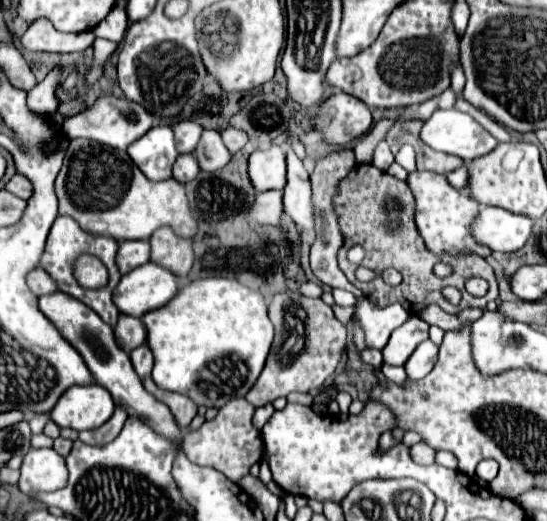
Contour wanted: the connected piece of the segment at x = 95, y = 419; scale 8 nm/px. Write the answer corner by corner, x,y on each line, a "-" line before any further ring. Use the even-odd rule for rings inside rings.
75,385
67,389
51,411
51,419
59,427
71,427
75,431
95,429
109,421
115,403
111,393
101,385

